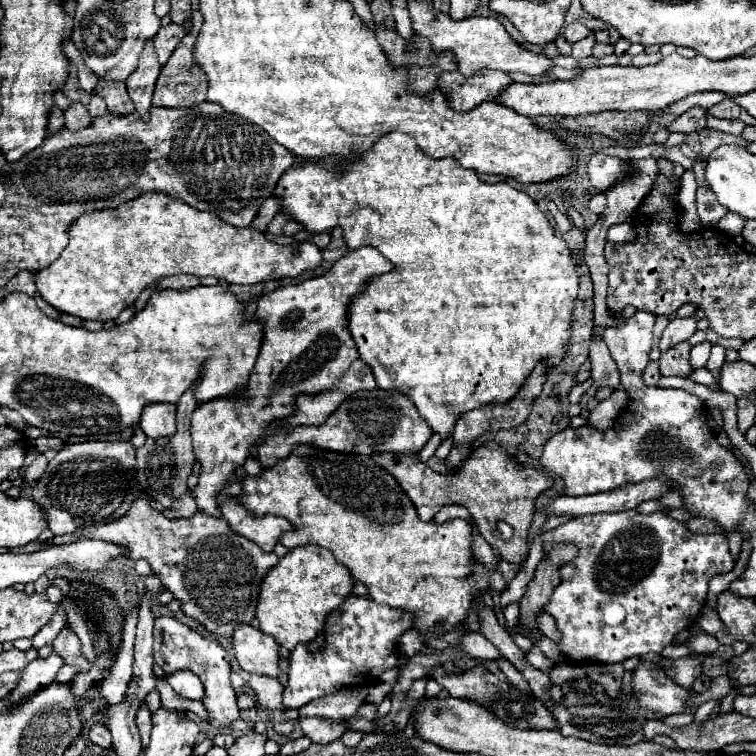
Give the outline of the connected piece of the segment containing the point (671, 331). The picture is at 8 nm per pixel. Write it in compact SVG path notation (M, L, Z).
M694 316L688 318L672 318L666 326L662 338L660 338L660 350L670 348L672 344L678 344L682 340L688 340L698 328L698 320Z

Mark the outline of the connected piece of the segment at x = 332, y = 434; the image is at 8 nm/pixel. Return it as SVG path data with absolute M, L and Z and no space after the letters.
M376 388L346 398L336 410L336 414L332 414L322 426L298 426L292 432L280 428L274 436L268 436L268 440L258 448L258 460L262 468L272 468L278 460L288 458L288 454L292 454L292 450L300 444L310 444L320 450L342 454L418 454L430 440L430 436L430 426L424 422L414 402L406 394L400 394L398 390L388 392Z

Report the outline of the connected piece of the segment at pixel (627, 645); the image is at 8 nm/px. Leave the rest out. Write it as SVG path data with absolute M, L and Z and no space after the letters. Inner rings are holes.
M628 510L624 514L590 514L588 518L572 518L544 534L544 556L556 542L574 542L580 550L574 562L560 568L562 582L556 586L544 608L556 620L562 634L562 642L558 644L562 654L572 662L616 664L646 652L660 654L678 632L696 622L706 602L710 578L734 568L724 534L694 534L684 522L674 520L666 512L640 514L636 510ZM608 602L622 608L620 618L606 618L604 610Z

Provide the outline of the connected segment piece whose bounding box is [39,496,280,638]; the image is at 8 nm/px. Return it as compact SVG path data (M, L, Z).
M146 496L132 502L132 508L116 522L104 526L78 529L66 536L49 537L40 544L62 544L80 538L100 538L130 548L130 558L144 558L152 574L156 574L162 586L182 604L182 612L200 622L208 632L216 636L232 638L238 626L250 624L256 614L260 584L270 568L278 564L274 552L264 552L258 544L236 534L224 518L212 518L196 512L188 520L168 520L154 510Z

